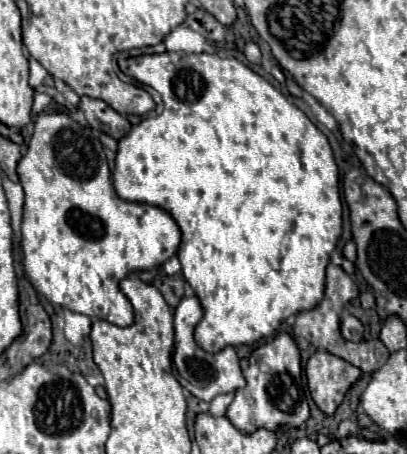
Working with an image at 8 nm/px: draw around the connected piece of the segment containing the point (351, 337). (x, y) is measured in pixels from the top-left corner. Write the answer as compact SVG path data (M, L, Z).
M344 315L342 317L342 335L348 341L362 341L362 333L364 333L364 327L354 315Z

